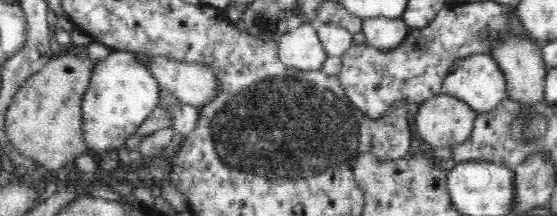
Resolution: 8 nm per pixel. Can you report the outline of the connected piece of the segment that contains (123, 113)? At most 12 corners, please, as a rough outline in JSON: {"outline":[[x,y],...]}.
{"outline":[[134,52],[99,61],[82,104],[87,153],[124,148],[158,106]]}

